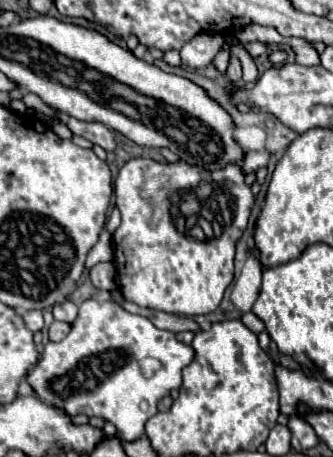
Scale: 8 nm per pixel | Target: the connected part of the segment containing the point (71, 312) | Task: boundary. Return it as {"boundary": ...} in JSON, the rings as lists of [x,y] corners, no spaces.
{"boundary":[[[64,301],[60,305],[54,307],[54,319],[56,321],[64,321],[64,323],[72,323],[78,317],[78,307],[72,301]]]}

